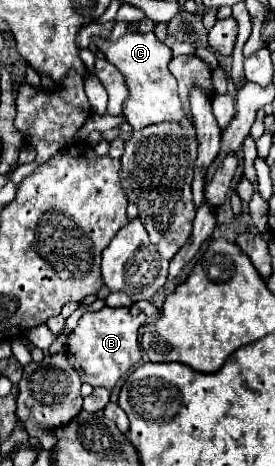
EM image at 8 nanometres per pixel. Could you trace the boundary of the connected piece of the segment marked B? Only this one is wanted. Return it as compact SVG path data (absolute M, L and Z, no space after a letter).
M103 307L95 313L85 313L67 345L67 357L71 365L79 371L83 383L91 383L93 387L111 389L121 375L141 363L139 351L139 329L145 323L145 315L131 315L129 307Z

